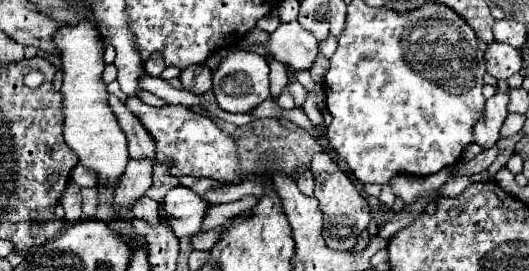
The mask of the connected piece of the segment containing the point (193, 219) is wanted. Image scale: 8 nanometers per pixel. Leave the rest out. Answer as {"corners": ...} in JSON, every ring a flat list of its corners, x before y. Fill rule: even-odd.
{"corners":[[176,186,168,190,168,194,164,196,162,214,170,222,174,234,182,238,198,234,206,208,208,204,198,194,194,194,184,186]]}

